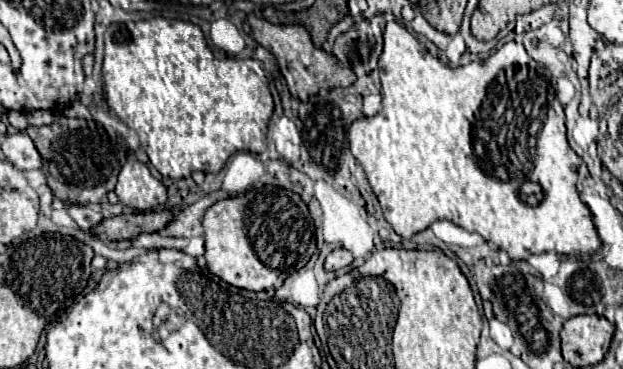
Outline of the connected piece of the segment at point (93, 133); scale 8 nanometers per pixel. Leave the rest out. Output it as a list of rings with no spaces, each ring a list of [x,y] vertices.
[[[59,118],[51,126],[27,126],[25,132],[31,136],[39,154],[43,156],[43,172],[49,188],[63,202],[101,202],[107,192],[115,188],[119,170],[123,168],[125,150],[111,142],[103,128],[93,128],[93,124],[79,118]]]

